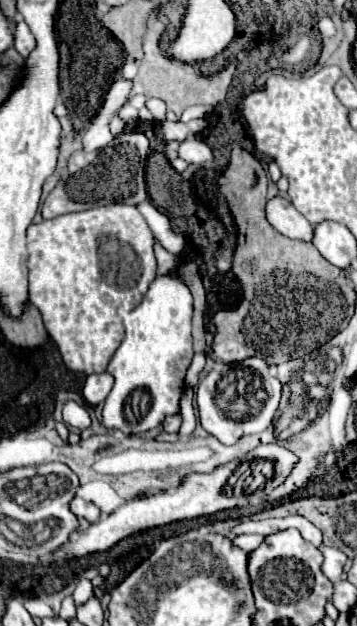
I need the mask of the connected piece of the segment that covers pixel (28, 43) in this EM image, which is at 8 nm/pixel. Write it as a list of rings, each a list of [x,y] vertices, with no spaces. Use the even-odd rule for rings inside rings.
[[[18,16],[18,26],[16,26],[16,50],[26,58],[26,56],[30,56],[30,52],[34,50],[34,44],[36,44],[36,40],[34,40],[34,36],[32,36],[28,24]]]

